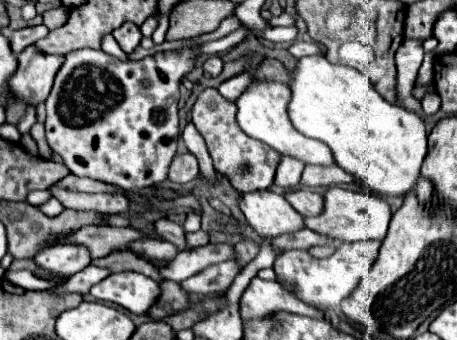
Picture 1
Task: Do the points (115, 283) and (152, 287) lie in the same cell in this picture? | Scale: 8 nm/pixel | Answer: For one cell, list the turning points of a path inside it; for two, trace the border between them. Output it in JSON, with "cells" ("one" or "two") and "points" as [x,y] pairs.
{"cells":"one","points":[[141,283]]}

